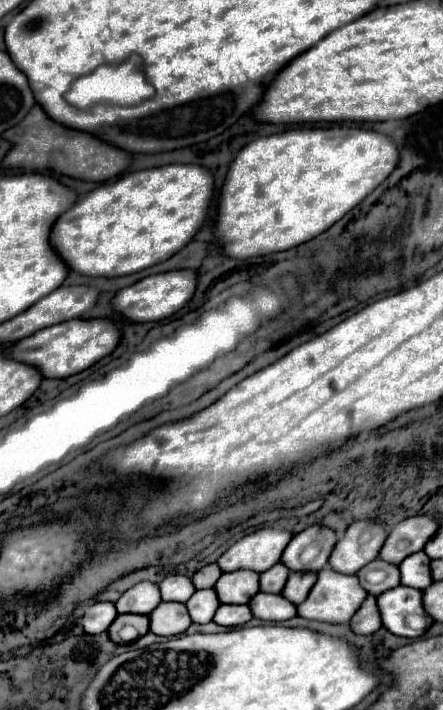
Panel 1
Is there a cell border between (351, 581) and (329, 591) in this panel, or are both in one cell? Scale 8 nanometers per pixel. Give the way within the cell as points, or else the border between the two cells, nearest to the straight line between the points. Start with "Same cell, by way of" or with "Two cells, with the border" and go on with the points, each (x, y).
Same cell, by way of (339, 585)

